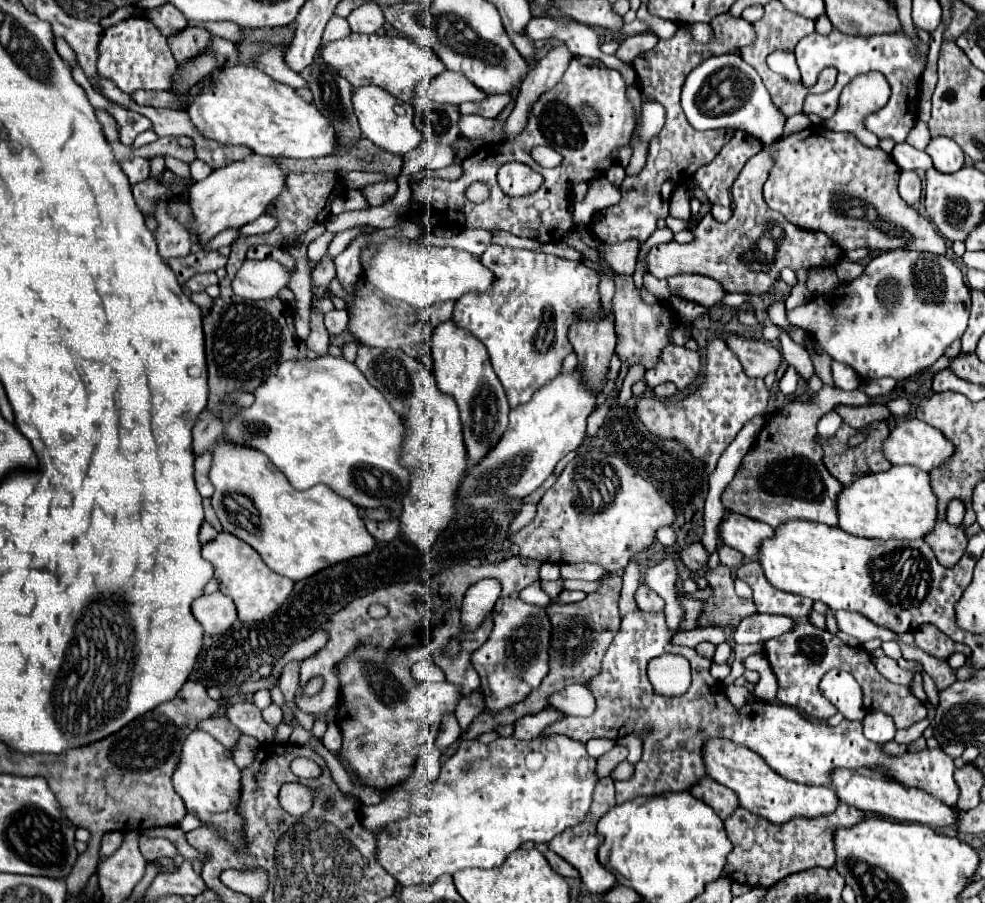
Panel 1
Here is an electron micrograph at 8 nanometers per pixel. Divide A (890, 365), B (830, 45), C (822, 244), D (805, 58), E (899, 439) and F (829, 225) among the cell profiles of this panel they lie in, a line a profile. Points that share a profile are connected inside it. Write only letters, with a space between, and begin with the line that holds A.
A
B D
C
E
F

